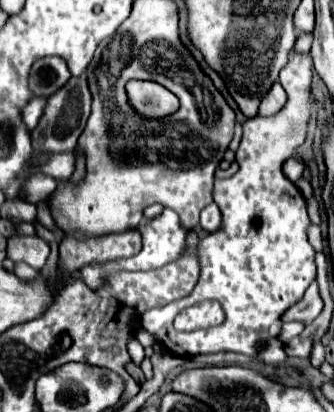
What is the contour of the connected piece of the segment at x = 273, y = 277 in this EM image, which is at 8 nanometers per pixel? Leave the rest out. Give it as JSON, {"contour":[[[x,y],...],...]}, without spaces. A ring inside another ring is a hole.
{"contour":[[[292,49],[288,63],[280,71],[280,83],[288,93],[286,105],[276,115],[246,119],[242,125],[244,135],[236,151],[240,169],[230,179],[214,181],[213,200],[222,213],[222,229],[198,239],[200,276],[194,291],[184,299],[142,313],[142,327],[172,355],[188,357],[218,351],[256,353],[264,341],[278,337],[282,313],[300,301],[316,277],[314,249],[306,237],[310,219],[304,197],[282,173],[282,163],[292,157],[296,147],[306,139],[306,123],[316,103],[312,91],[312,55]],[[206,299],[222,303],[226,311],[222,325],[190,333],[178,332],[172,327],[174,317],[182,309]]]}

